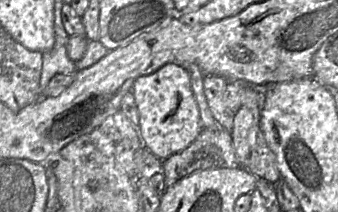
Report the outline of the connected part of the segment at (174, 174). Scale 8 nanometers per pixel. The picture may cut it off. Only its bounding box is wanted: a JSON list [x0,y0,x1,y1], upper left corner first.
[162,124,240,188]

